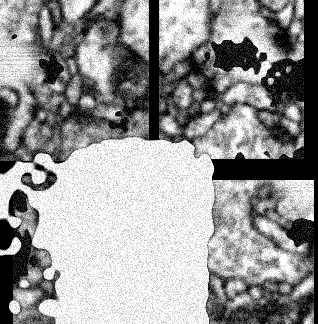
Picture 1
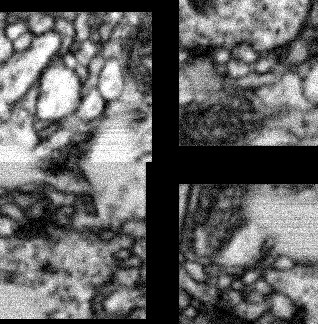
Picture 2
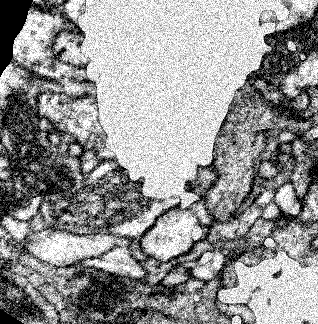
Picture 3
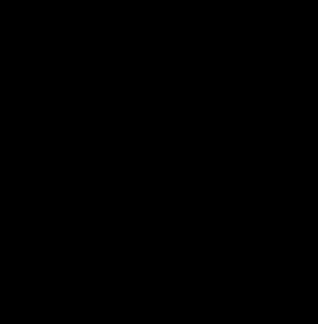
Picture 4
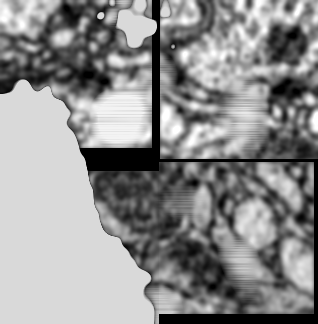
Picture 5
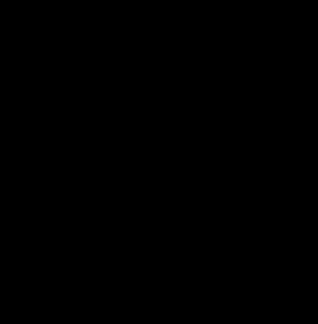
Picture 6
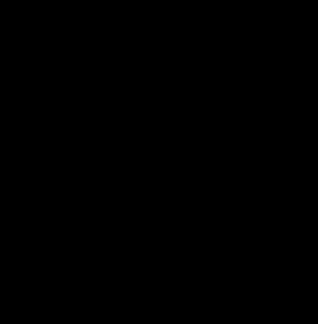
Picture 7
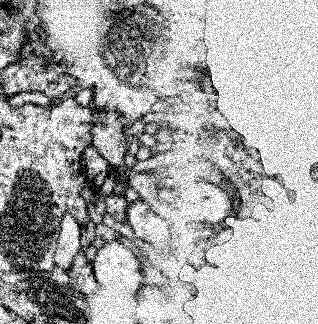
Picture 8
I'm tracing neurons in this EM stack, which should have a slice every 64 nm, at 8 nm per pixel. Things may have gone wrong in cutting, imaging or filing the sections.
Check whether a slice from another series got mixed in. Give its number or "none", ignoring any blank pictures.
none

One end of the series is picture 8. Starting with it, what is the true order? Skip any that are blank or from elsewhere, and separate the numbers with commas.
8, 5, 2, 3, 1

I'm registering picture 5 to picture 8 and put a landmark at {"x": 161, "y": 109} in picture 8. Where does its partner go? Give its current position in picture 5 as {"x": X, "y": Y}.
{"x": 134, "y": 236}

